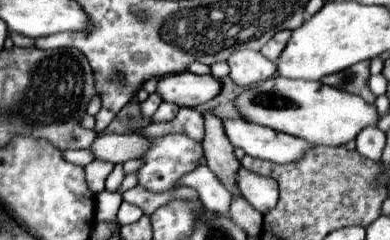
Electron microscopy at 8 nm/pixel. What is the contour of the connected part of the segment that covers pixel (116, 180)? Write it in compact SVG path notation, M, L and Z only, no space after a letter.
M115 164L113 172L111 172L109 178L107 178L107 186L105 186L105 188L111 190L111 192L115 192L115 190L121 186L123 178L125 178L125 174L123 174L123 164Z

